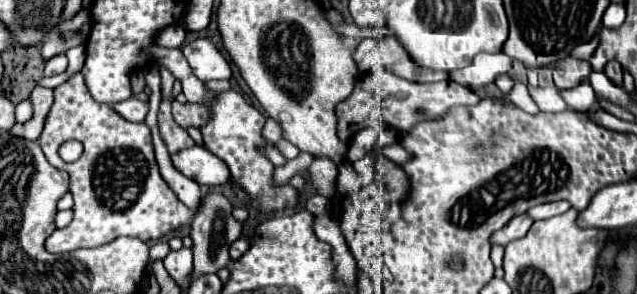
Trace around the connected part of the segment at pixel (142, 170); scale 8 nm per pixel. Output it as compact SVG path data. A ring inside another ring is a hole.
M80 73L54 89L54 105L38 143L50 165L68 171L70 193L74 195L74 219L68 227L56 229L46 239L44 247L48 253L98 247L120 235L156 241L194 217L158 171L150 127L146 123L130 123L110 105L96 103L88 95ZM68 139L78 139L84 145L82 157L74 163L64 163L58 155L60 143Z

